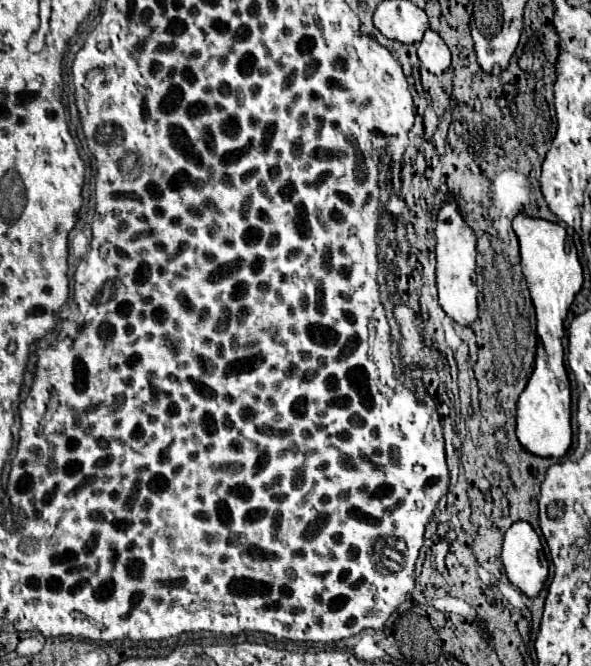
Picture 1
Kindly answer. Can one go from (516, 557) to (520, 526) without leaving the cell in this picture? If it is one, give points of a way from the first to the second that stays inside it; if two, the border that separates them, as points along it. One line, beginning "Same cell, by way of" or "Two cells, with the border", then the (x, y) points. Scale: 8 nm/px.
Same cell, by way of (516, 542)

